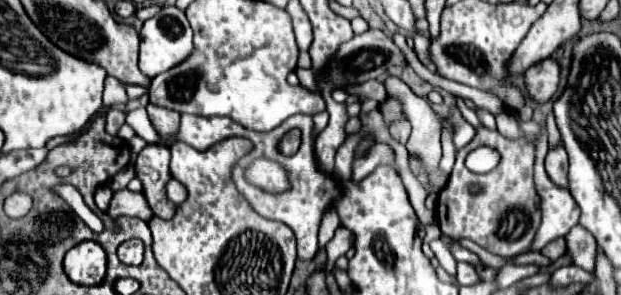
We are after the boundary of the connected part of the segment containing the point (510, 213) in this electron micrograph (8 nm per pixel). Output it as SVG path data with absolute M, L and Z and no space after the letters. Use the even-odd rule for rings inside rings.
M479 128L475 138L457 152L449 182L439 194L437 216L441 232L453 240L469 238L497 256L515 256L525 252L541 224L539 196L533 186L533 160L535 148L525 136L519 140L509 140L497 130L493 132L489 128ZM479 146L489 146L501 154L501 162L489 174L475 174L463 164L465 156ZM471 186L479 186L479 192L469 192Z

